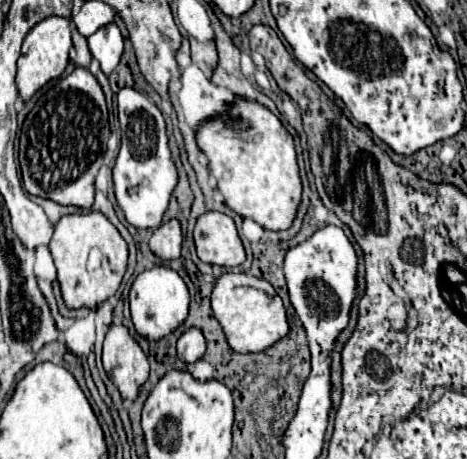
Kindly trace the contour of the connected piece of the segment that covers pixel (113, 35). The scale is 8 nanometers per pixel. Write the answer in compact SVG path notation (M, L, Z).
M108 24L100 28L96 34L88 38L88 46L92 52L92 58L100 62L100 68L106 76L118 66L122 56L122 34L116 24Z

